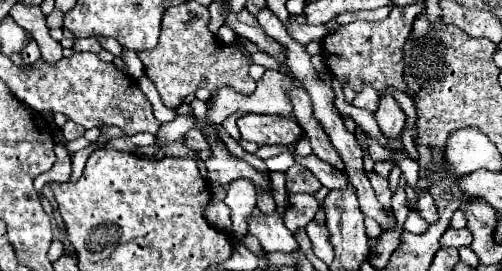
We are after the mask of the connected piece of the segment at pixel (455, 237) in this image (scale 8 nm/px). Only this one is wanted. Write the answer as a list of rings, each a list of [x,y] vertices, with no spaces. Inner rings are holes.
[[[448,227],[446,233],[440,239],[442,247],[454,247],[454,249],[458,249],[458,247],[470,247],[470,243],[472,243],[472,233],[470,233],[468,227],[464,227],[464,229],[452,229],[452,227]]]

